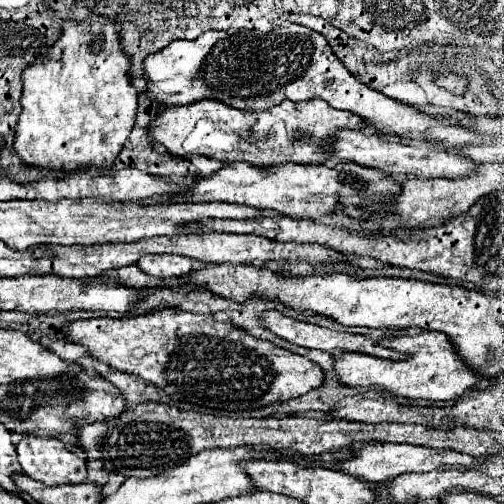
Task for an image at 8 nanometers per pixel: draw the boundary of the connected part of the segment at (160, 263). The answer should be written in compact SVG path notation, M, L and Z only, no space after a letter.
M143 255L137 265L141 271L147 275L159 277L159 279L169 279L169 277L181 277L191 273L193 259L183 257L183 255Z

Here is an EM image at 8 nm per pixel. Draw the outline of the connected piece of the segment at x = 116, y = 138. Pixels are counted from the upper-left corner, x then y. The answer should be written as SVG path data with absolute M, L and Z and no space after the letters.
M93 19L93 21L83 21L83 23L67 21L63 25L61 39L51 47L51 51L45 57L39 57L33 65L29 65L23 71L23 97L21 97L23 111L21 111L17 129L15 129L15 143L13 143L13 147L19 153L19 157L23 159L23 163L27 163L29 167L43 167L43 169L55 169L55 171L67 171L67 173L71 173L79 167L89 167L89 165L111 169L135 125L135 113L137 113L137 89L131 85L127 71L129 71L129 59L125 57L121 45L119 45L119 33L115 31L113 21L109 21L109 19Z

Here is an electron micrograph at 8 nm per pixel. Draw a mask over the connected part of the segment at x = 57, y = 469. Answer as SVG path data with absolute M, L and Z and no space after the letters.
M27 435L17 443L23 473L45 485L83 483L87 477L87 461L69 451L63 441Z

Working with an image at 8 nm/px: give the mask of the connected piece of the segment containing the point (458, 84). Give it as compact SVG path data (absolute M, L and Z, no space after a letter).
M443 73L437 77L437 83L445 89L449 89L451 93L463 93L465 89L465 77L459 77L455 73Z

